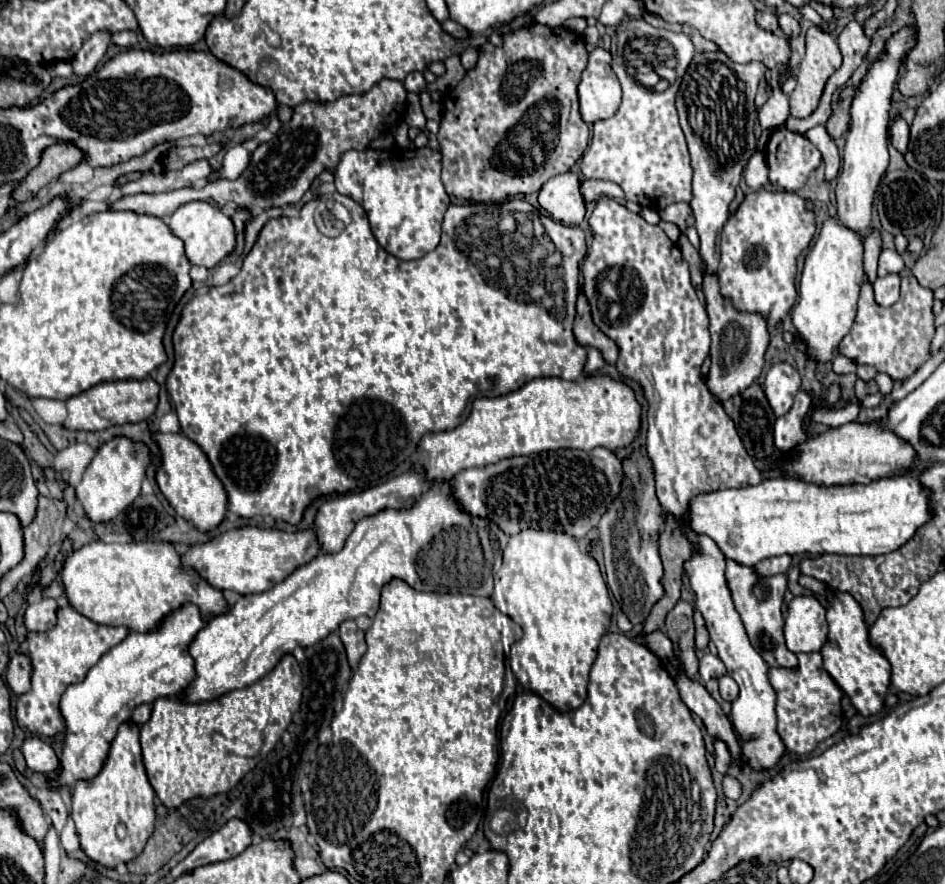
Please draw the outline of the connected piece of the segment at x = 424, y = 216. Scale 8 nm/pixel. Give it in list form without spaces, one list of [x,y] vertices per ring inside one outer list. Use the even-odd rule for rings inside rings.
[[[387,149],[347,151],[337,165],[335,187],[365,209],[375,239],[393,257],[419,259],[439,245],[449,195],[441,183],[441,155],[437,149],[417,149],[411,159]]]

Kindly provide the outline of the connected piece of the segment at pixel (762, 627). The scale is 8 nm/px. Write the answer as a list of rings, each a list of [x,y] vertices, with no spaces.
[[[727,559],[727,569],[725,569],[727,585],[735,603],[737,613],[741,615],[741,621],[747,629],[751,645],[757,649],[757,653],[769,663],[785,669],[795,669],[797,657],[785,647],[783,639],[783,595],[787,591],[787,577],[785,575],[773,575],[773,577],[759,577],[751,567],[737,565],[735,561]]]

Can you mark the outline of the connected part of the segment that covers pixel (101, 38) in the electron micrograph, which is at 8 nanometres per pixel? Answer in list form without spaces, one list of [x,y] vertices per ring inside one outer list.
[[[95,31],[95,35],[91,35],[87,43],[83,43],[79,53],[71,61],[73,71],[83,77],[89,75],[97,67],[97,63],[103,59],[109,43],[111,43],[111,31]]]

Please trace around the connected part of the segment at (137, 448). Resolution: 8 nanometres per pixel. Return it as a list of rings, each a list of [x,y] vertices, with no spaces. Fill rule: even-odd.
[[[113,437],[111,441],[105,441],[89,467],[83,473],[81,483],[77,485],[77,499],[85,507],[91,521],[111,521],[117,517],[125,507],[129,507],[135,497],[139,495],[141,481],[145,479],[145,471],[151,465],[153,453],[149,447],[141,441],[133,441],[129,437]]]

